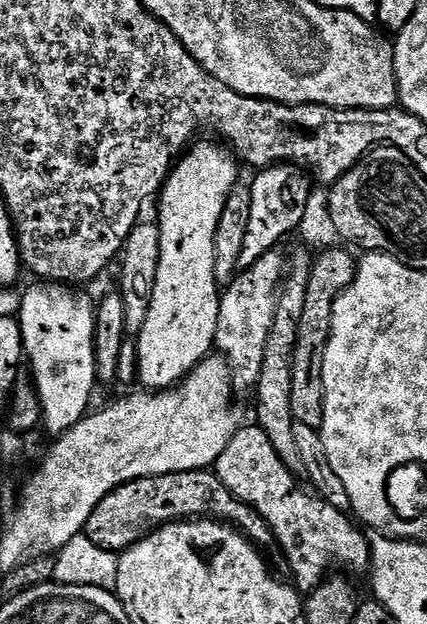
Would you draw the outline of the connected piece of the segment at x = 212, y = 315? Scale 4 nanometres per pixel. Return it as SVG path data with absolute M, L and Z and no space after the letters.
M205 140L202 144L196 144L194 143L174 163L171 171L166 175L165 186L159 193L161 213L155 217L159 230L159 268L158 273L155 274L155 290L151 298L147 322L136 337L137 345L135 345L139 380L140 383L145 383L146 385L142 385L149 390L171 389L178 382L185 380L193 368L210 355L217 338L221 298L215 278L215 236L219 218L223 214L223 206L227 202L229 193L239 184L238 157L236 155L233 157L224 148L226 147L224 143L212 144L211 141Z

